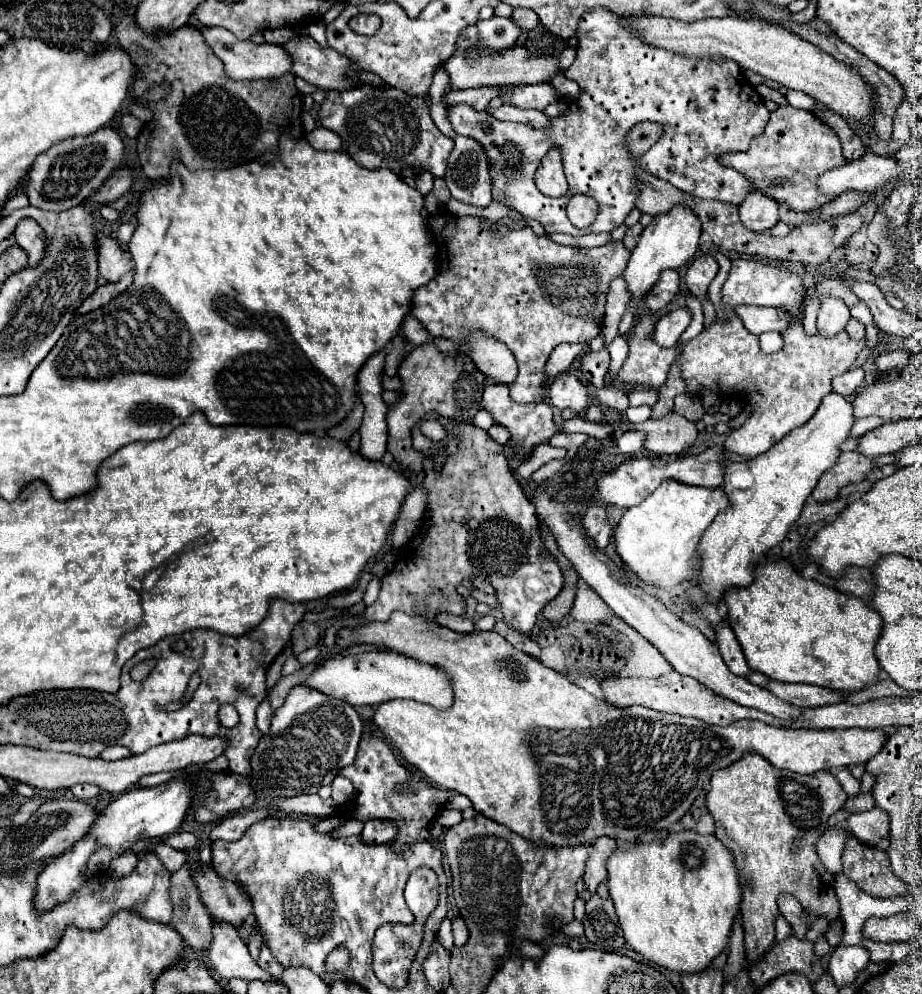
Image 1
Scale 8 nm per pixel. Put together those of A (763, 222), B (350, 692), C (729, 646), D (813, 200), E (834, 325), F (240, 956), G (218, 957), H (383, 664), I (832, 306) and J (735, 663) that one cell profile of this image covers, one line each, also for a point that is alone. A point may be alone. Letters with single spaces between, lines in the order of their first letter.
A
B H
C J
D
E I
F G

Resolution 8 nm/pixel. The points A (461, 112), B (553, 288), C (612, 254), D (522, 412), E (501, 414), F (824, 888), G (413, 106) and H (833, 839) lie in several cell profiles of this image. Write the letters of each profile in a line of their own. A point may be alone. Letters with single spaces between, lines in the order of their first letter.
A
B C
D E
F
G
H

